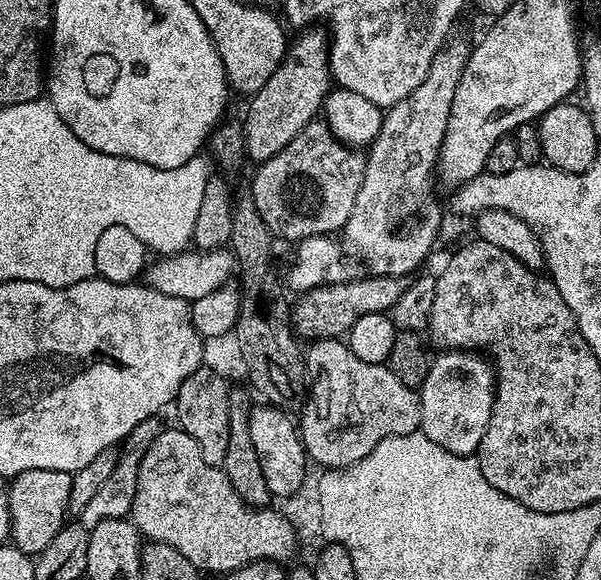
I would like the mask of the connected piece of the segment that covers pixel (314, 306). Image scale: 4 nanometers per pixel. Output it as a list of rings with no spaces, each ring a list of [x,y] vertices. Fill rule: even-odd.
[[[356,276],[351,281],[340,281],[334,285],[320,285],[300,294],[291,309],[292,327],[298,338],[341,339],[349,332],[355,319],[363,315],[389,313],[393,304],[403,295],[407,281],[403,277]]]

